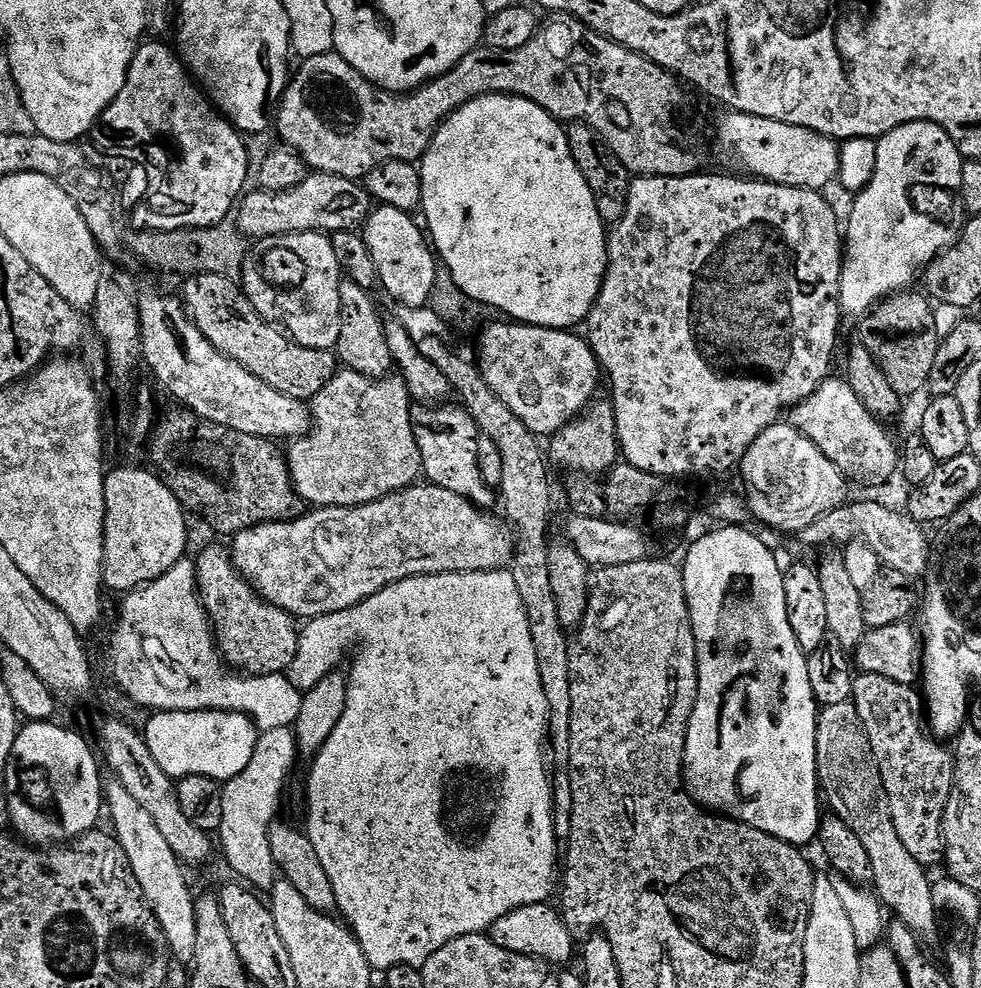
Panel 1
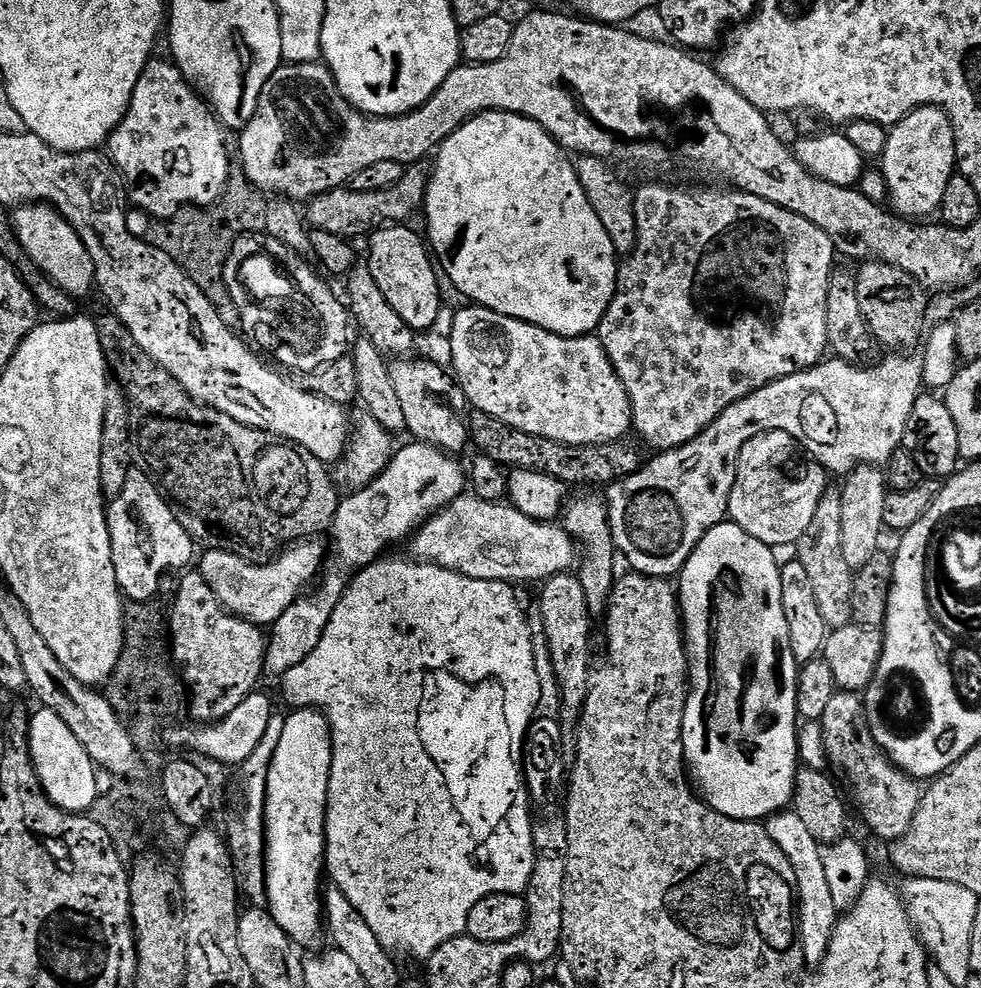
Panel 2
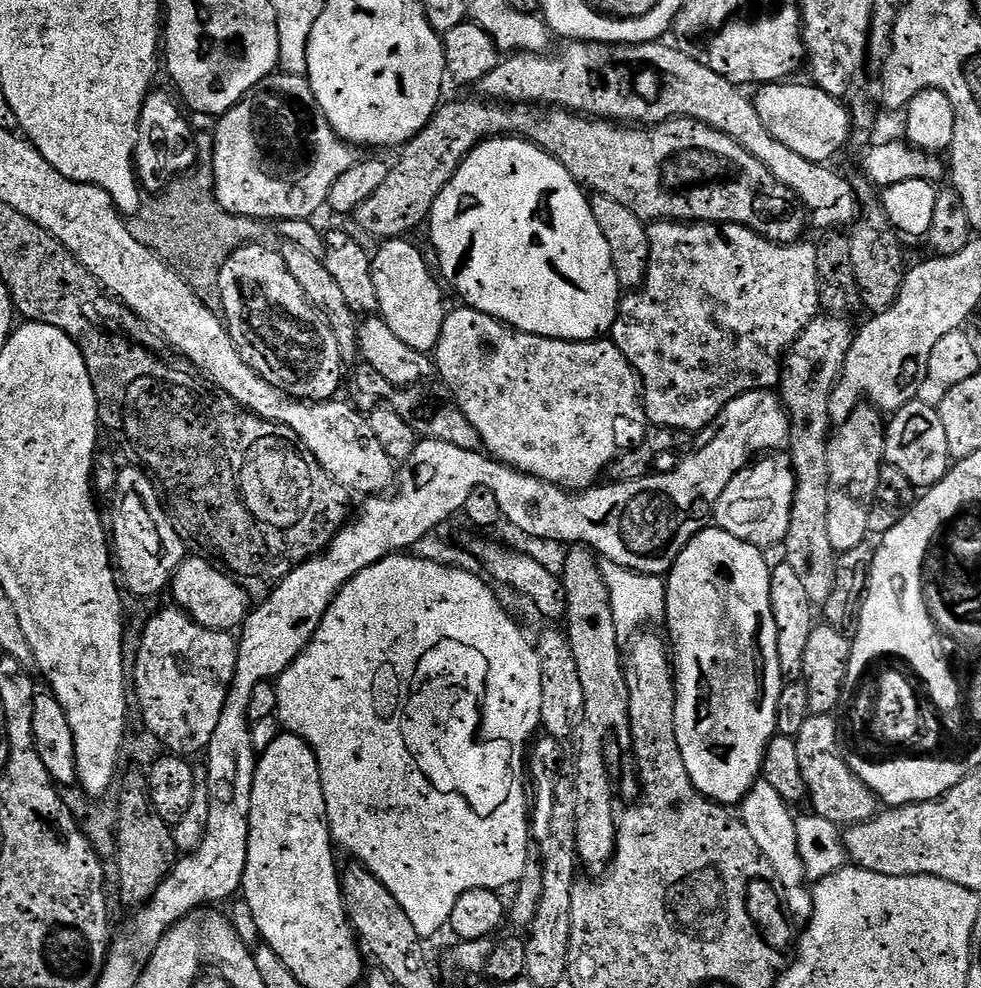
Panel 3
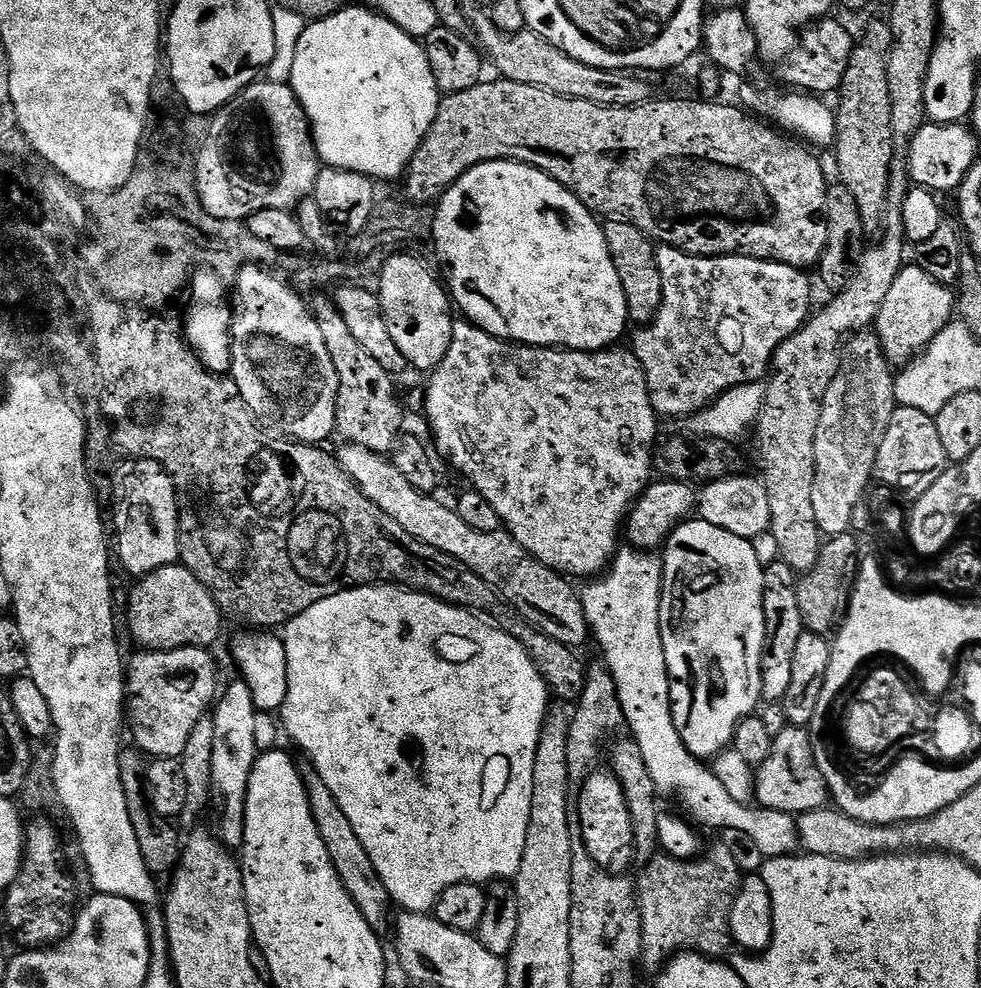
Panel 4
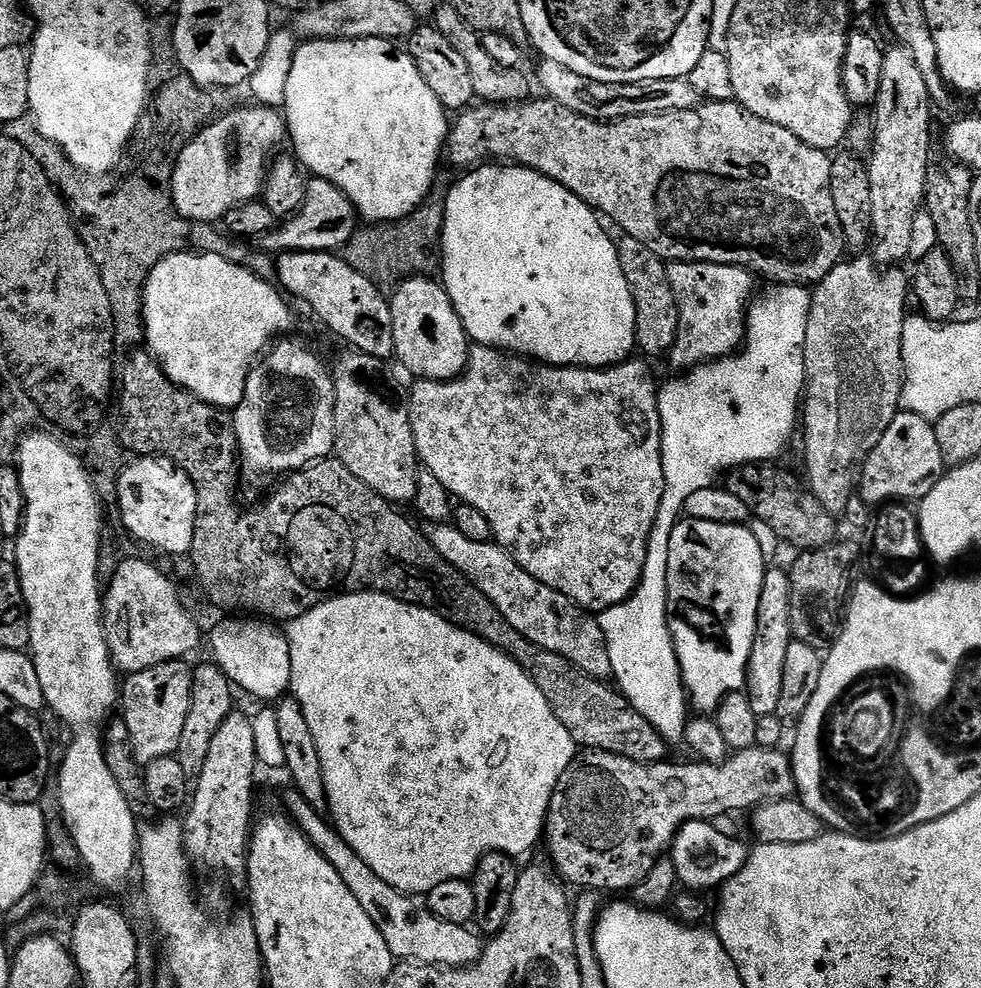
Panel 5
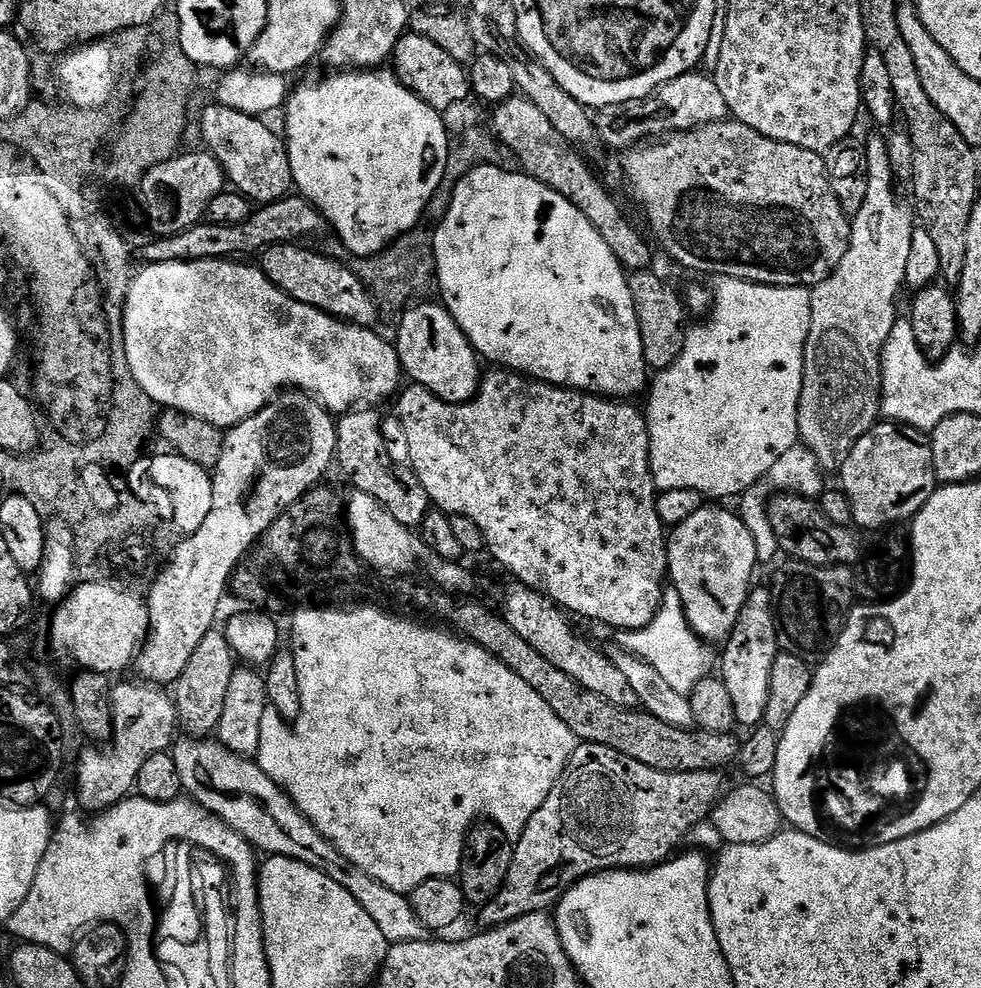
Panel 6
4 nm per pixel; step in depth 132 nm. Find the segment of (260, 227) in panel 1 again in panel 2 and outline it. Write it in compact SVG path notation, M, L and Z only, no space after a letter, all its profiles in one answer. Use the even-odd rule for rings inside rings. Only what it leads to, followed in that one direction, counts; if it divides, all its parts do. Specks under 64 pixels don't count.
M412 166L405 171L404 177L394 186L377 192L353 192L351 187L335 188L329 192L323 192L320 196L313 196L306 204L306 220L315 231L338 234L345 238L352 236L364 236L376 232L379 228L391 228L408 222L415 212L419 213L424 207L424 195L428 192L429 173L423 172L423 167Z

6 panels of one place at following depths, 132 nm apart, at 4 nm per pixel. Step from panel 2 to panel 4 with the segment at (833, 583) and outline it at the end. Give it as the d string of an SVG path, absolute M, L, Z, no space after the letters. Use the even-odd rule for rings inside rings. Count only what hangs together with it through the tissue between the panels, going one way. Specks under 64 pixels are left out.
M900 166L893 167L892 180L888 183L888 210L884 214L884 227L878 236L880 244L869 243L865 247L860 256L856 276L850 278L850 286L835 293L831 297L833 300L820 313L817 311L809 315L804 325L790 338L783 340L772 354L770 379L767 381L764 394L764 409L760 412L758 421L760 460L764 463L762 479L770 494L772 518L770 531L776 543L776 551L779 559L790 565L793 572L797 574L803 574L812 569L818 562L818 554L822 547L822 533L818 526L818 518L814 518L814 486L816 485L814 438L818 438L818 418L822 418L822 402L826 398L826 390L830 390L830 382L834 382L834 374L838 374L840 369L840 354L846 341L853 334L871 329L875 325L876 316L882 310L882 302L886 302L886 294L890 294L890 286L894 286L894 278L898 278L898 274L906 267L906 260L904 260L906 241L900 208L909 191L910 177L907 171Z

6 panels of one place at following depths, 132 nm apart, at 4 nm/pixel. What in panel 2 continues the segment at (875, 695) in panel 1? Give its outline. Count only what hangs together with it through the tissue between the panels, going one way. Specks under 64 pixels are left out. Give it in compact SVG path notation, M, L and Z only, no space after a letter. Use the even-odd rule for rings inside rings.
M838 690L825 707L820 721L824 750L836 767L844 768L865 824L885 842L899 840L912 825L922 792L918 790L919 783L895 766L876 742L865 735L861 736L858 718L862 715L863 699L857 693Z

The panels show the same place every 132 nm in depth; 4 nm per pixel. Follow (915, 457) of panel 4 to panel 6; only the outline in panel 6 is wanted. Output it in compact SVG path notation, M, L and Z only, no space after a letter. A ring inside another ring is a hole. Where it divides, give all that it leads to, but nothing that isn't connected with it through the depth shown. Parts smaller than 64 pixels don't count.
M877 422L869 432L862 434L862 438L854 442L854 446L839 465L839 472L839 487L850 502L852 524L860 530L888 528L891 524L902 523L903 520L911 521L913 517L920 514L922 506L926 506L926 502L936 493L938 487L932 461L931 439L917 428L895 422Z

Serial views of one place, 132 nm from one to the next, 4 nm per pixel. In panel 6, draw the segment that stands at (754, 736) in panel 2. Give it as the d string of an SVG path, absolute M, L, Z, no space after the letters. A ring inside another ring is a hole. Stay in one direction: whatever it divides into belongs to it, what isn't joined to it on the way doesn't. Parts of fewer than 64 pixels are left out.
M705 506L690 514L686 522L675 525L667 541L670 584L684 603L690 626L705 642L727 640L754 587L752 575L758 569L750 530L733 509Z

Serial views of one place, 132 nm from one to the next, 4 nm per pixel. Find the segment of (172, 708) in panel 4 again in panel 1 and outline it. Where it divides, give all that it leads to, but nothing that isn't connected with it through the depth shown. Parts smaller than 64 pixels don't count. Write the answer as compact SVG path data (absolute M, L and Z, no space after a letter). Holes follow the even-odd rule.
M212 544L194 556L200 599L212 620L221 656L233 669L254 676L278 676L287 673L298 654L301 629L297 617L266 602L236 569L236 561L227 547Z

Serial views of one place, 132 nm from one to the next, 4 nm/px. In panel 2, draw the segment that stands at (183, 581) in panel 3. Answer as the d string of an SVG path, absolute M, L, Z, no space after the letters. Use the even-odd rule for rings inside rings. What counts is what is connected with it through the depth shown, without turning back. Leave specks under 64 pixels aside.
M316 538L297 540L285 547L279 554L263 562L244 560L229 552L217 548L205 551L204 557L198 560L198 570L206 578L206 586L214 590L218 602L233 616L249 620L257 626L270 626L301 595L309 591L312 579L321 575L326 564L326 548Z

